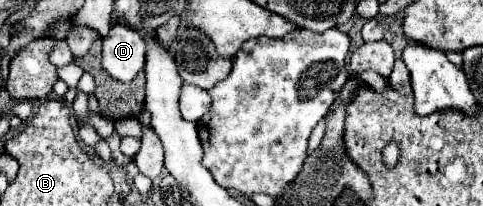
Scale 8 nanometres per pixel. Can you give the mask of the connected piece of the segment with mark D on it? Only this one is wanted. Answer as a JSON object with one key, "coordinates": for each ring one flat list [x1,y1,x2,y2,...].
{"coordinates":[[111,25,109,35,103,37,103,59,101,59,103,69,117,81,131,81,145,65,145,41,141,39,141,35,125,25]]}

